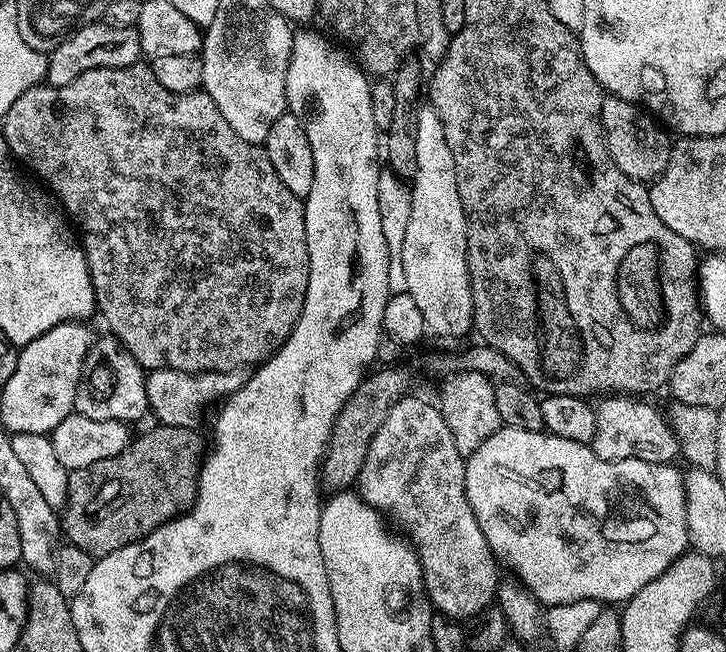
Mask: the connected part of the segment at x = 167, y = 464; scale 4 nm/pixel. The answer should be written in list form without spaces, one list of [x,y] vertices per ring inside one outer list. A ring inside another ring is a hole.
[[[165,424],[155,427],[142,433],[137,440],[135,437],[121,452],[114,454],[114,458],[102,458],[102,462],[69,471],[68,495],[59,517],[60,530],[67,543],[99,558],[146,538],[158,526],[191,510],[196,501],[196,487],[200,481],[200,465],[206,452],[206,444],[204,448],[199,431],[191,428]]]

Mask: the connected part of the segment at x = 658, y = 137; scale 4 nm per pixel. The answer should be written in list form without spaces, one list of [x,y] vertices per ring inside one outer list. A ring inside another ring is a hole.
[[[611,94],[605,95],[600,122],[604,126],[604,141],[610,158],[616,163],[618,170],[622,170],[622,174],[626,174],[631,180],[651,182],[660,177],[662,170],[666,170],[673,141],[668,140],[669,133],[641,105],[631,104],[628,100]]]

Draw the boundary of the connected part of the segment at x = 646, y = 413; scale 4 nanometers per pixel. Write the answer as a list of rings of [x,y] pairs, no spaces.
[[[608,394],[601,400],[604,401],[602,401],[601,404],[597,403],[595,405],[596,425],[594,426],[594,438],[590,445],[592,452],[598,454],[598,458],[602,458],[603,460],[641,460],[642,462],[654,462],[655,464],[671,464],[677,459],[675,456],[679,457],[681,455],[680,442],[676,439],[676,431],[672,428],[667,415],[665,415],[663,411],[659,412],[654,405],[647,404],[647,402],[644,401],[647,399],[637,398],[632,394]]]

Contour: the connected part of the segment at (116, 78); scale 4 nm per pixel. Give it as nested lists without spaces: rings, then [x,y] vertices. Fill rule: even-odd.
[[[137,62],[125,68],[91,68],[82,74],[78,74],[74,78],[74,82],[66,82],[66,86],[54,86],[47,82],[41,82],[35,84],[32,88],[28,88],[26,94],[22,94],[18,98],[18,102],[14,102],[14,106],[10,106],[10,110],[6,110],[6,114],[2,118],[2,124],[4,124],[2,138],[6,142],[9,153],[25,169],[28,167],[30,171],[36,172],[37,177],[35,176],[35,179],[42,182],[43,187],[55,197],[69,221],[74,225],[75,231],[78,233],[78,239],[84,249],[86,266],[90,270],[90,282],[94,286],[96,307],[99,315],[104,315],[104,320],[108,323],[107,331],[123,344],[124,349],[139,362],[141,368],[145,370],[173,368],[183,372],[229,372],[235,368],[259,365],[284,345],[286,338],[294,330],[294,326],[302,314],[302,306],[306,298],[306,286],[308,285],[308,247],[306,246],[304,200],[301,197],[290,194],[290,190],[286,190],[286,186],[278,179],[274,166],[270,166],[270,158],[265,154],[261,145],[242,142],[242,138],[238,138],[238,134],[234,134],[234,130],[227,124],[226,118],[222,118],[222,110],[218,110],[218,106],[214,106],[214,98],[210,98],[208,92],[203,90],[194,92],[166,90],[166,86],[162,86],[157,82],[151,67],[144,62]]]

